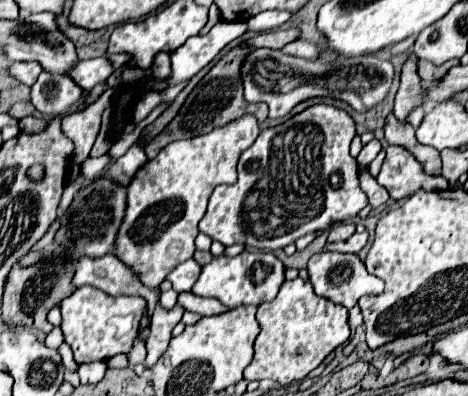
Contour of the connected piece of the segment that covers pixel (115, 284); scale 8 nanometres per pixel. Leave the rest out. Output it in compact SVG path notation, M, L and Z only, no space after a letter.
M107 254L101 258L89 258L83 256L77 262L77 270L73 276L75 286L95 286L107 294L139 294L147 300L148 318L151 320L152 314L157 304L157 294L149 292L141 282L137 282L127 266L123 266L117 256Z

